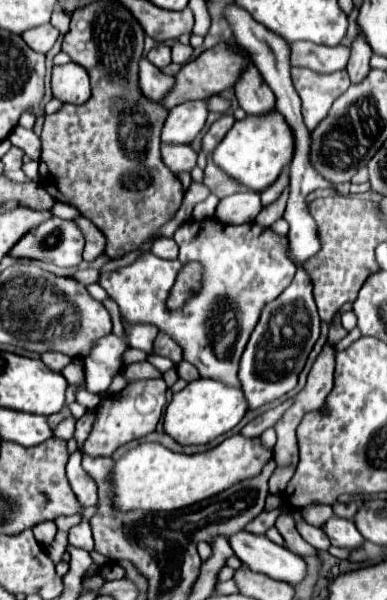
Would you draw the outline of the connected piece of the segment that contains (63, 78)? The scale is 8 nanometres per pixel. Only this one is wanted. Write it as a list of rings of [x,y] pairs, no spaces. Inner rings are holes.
[[[77,63],[53,67],[51,91],[53,91],[53,97],[57,97],[63,103],[83,105],[91,97],[89,75]]]

